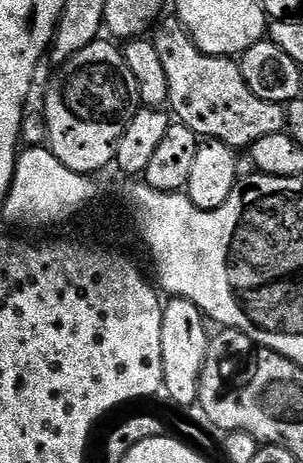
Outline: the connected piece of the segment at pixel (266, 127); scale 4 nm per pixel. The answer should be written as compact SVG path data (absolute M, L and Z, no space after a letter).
M176 17L165 19L163 18L153 28L152 42L156 54L160 56L160 61L164 64L164 74L168 76L168 93L170 94L168 107L177 122L188 125L188 129L192 129L203 140L218 139L235 149L248 149L253 143L260 141L260 137L280 135L287 130L286 107L272 101L260 101L260 97L256 97L256 93L248 89L248 81L244 81L241 66L233 58L204 53L192 41L192 37L180 20Z

